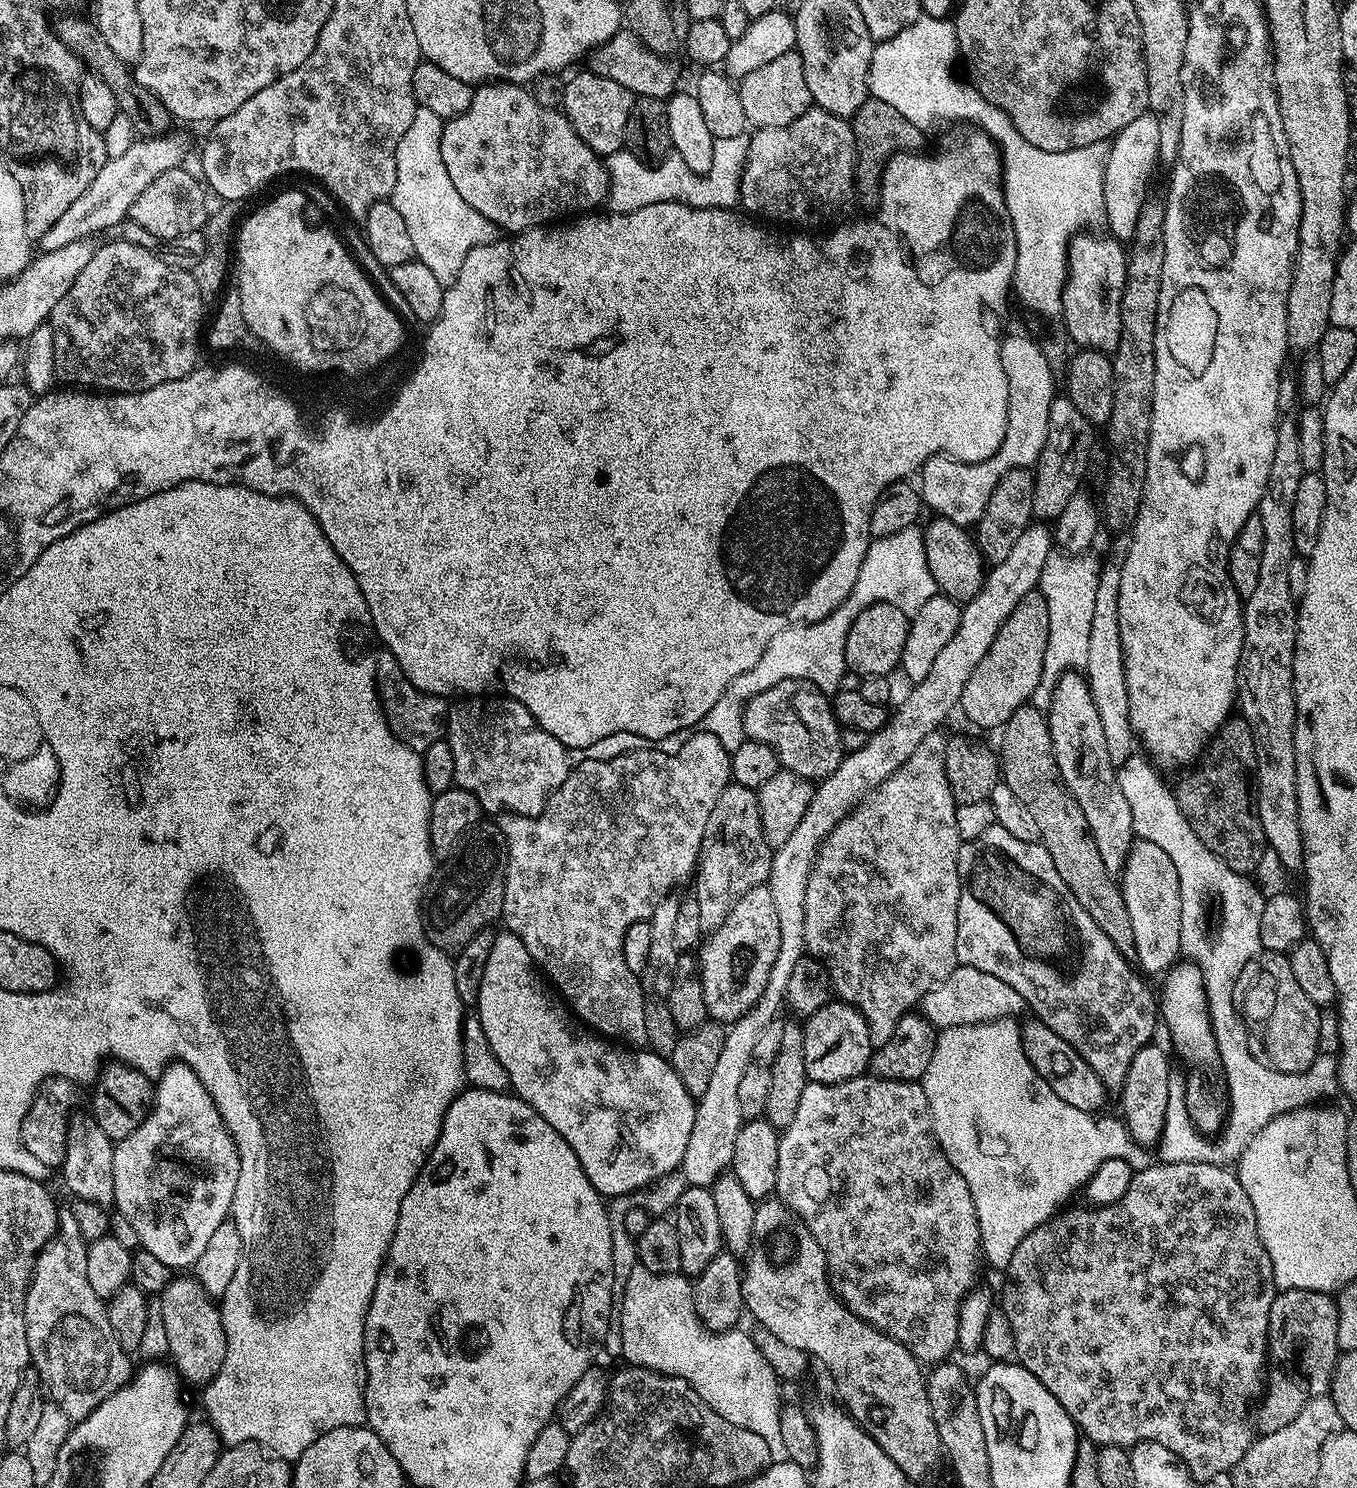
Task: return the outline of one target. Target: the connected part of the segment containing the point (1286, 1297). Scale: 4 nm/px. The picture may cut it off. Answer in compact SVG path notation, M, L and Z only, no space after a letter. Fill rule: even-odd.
M1285 1288L1277 1291L1270 1306L1268 1330L1270 1352L1273 1357L1276 1355L1276 1381L1269 1388L1267 1385L1259 1401L1260 1424L1265 1433L1290 1426L1290 1422L1302 1414L1302 1406L1309 1400L1310 1393L1329 1391L1330 1377L1340 1348L1338 1306L1327 1292Z

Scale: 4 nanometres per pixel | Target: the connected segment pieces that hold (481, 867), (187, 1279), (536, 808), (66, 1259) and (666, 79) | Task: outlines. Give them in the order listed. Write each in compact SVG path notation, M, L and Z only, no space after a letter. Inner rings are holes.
M481 822L464 832L460 847L433 871L420 901L426 938L444 952L455 954L486 927L502 917L508 847L499 823Z
M180 1274L168 1283L166 1290L162 1290L159 1294L160 1302L160 1318L159 1327L164 1327L164 1340L168 1343L168 1352L170 1363L175 1368L181 1381L185 1385L197 1384L203 1386L209 1384L210 1381L218 1374L218 1370L222 1370L222 1362L226 1362L226 1330L222 1326L222 1318L220 1317L220 1309L217 1301L209 1296L208 1291L196 1281L195 1275Z
M468 694L457 699L448 710L446 739L454 754L455 787L474 794L485 813L503 814L512 812L516 816L537 816L546 802L566 782L570 771L568 749L554 734L546 734L542 726L522 706L522 702L511 700L503 694Z
M70 1210L60 1212L56 1235L40 1251L32 1268L32 1280L24 1299L24 1325L31 1367L40 1376L40 1383L47 1399L66 1412L72 1422L84 1420L110 1394L128 1383L134 1371L133 1357L122 1350L114 1330L110 1330L110 1318L105 1301L101 1300L86 1278L86 1254L88 1244L78 1234L78 1222Z
M621 30L588 53L586 68L602 78L618 82L618 86L626 86L626 90L630 90L633 97L645 96L667 101L677 91L676 83L680 80L680 68L674 61L675 59L654 54L654 50L646 47L633 32Z

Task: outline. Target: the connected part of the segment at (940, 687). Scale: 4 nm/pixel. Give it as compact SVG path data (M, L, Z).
M1035 524L1025 528L1012 549L995 565L996 569L989 576L987 573L983 577L980 591L963 605L958 626L950 642L946 642L946 646L938 650L938 658L934 658L930 674L926 674L922 682L907 689L908 697L901 702L897 712L893 711L889 715L884 727L869 735L862 747L851 749L840 761L840 768L815 785L810 806L806 814L802 814L802 822L798 822L798 826L794 826L794 834L790 834L790 838L786 838L786 842L782 842L773 851L772 869L766 887L770 890L770 898L774 898L774 911L778 914L778 956L770 966L770 974L766 977L762 994L758 994L758 1002L754 1002L754 1006L750 1006L750 1010L746 1010L742 1018L727 1025L722 1050L718 1053L718 1063L710 1074L706 1094L696 1100L694 1128L690 1130L690 1142L686 1142L686 1154L682 1154L678 1169L679 1175L684 1175L682 1180L685 1185L693 1188L711 1186L719 1176L725 1175L734 1158L734 1141L738 1139L738 1130L744 1123L742 1110L738 1110L738 1082L742 1079L746 1066L754 1062L752 1051L762 1030L766 1030L766 1026L781 1015L780 1007L783 1009L786 1004L784 995L786 985L790 982L790 973L806 954L806 886L812 873L812 862L820 852L820 844L865 796L875 791L902 767L910 754L921 745L926 734L937 731L941 727L940 723L952 711L957 711L963 690L975 667L990 650L991 644L998 637L999 628L1018 607L1020 599L1039 585L1044 563L1053 555L1053 533L1049 529L1047 532L1042 525Z

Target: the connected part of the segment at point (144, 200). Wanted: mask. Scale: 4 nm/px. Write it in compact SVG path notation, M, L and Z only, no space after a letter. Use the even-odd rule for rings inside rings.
M181 166L174 170L166 170L166 174L158 174L158 178L154 178L154 182L150 182L150 186L146 186L146 190L138 194L138 198L134 198L134 206L130 206L128 211L131 223L142 226L142 230L150 230L150 234L154 234L161 242L173 240L191 232L199 232L208 221L210 207L208 208L208 200L204 197L205 185L197 177L196 181L186 169L187 167Z

